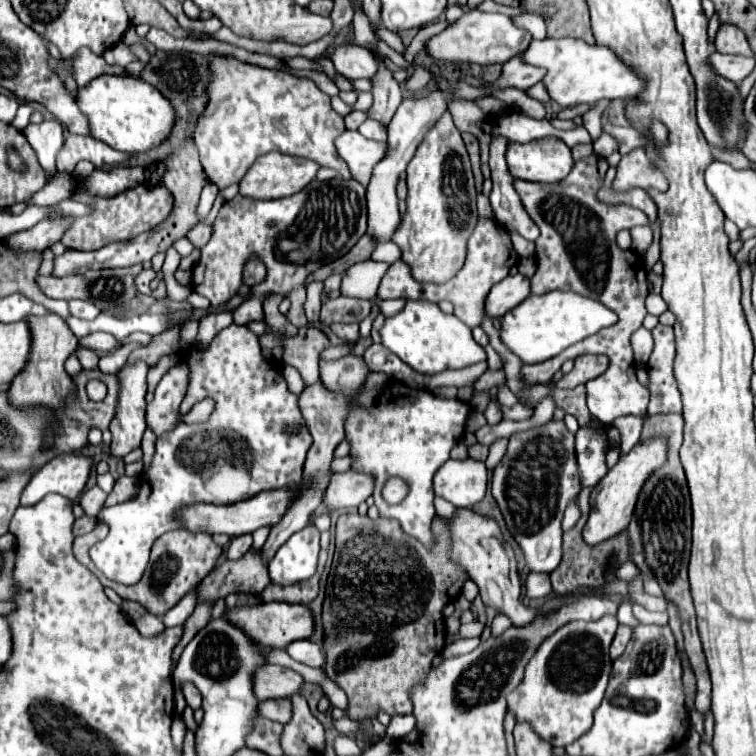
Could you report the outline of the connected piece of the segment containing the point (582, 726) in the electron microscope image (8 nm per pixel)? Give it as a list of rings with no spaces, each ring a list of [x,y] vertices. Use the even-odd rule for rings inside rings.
[[[607,615],[595,623],[567,623],[567,627],[561,627],[539,647],[539,651],[533,655],[531,663],[527,665],[527,675],[523,677],[523,683],[515,689],[515,693],[509,695],[509,709],[515,713],[517,721],[529,721],[535,731],[543,739],[547,739],[553,747],[567,747],[575,743],[581,735],[585,735],[593,725],[593,713],[601,705],[607,681],[611,675],[611,657],[609,647],[617,631],[617,619]]]

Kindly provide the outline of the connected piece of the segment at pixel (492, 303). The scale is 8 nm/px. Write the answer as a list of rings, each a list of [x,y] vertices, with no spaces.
[[[521,273],[509,275],[497,285],[491,287],[487,299],[485,299],[485,313],[487,319],[501,319],[507,311],[517,307],[521,301],[529,297],[529,279]]]

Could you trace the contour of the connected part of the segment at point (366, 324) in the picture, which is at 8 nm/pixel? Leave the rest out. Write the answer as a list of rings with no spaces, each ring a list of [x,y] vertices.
[[[374,304],[371,313],[363,320],[363,323],[359,325],[359,337],[361,337],[361,339],[365,339],[365,337],[371,335],[372,323],[377,314],[380,314],[380,310],[379,307]]]

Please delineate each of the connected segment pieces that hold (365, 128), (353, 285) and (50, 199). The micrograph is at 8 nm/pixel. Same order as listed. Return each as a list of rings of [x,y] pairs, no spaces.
[[[367,119],[365,123],[359,125],[359,133],[373,141],[387,141],[387,131],[383,131],[383,127],[379,127],[379,123],[375,123],[371,119]]]
[[[365,259],[351,265],[343,275],[341,293],[347,297],[374,301],[377,287],[383,275],[387,273],[387,269],[389,269],[389,263],[379,263],[373,259]]]
[[[55,175],[55,179],[41,191],[37,191],[27,205],[37,205],[37,207],[51,207],[59,203],[61,199],[67,197],[67,191],[71,189],[71,175]]]

